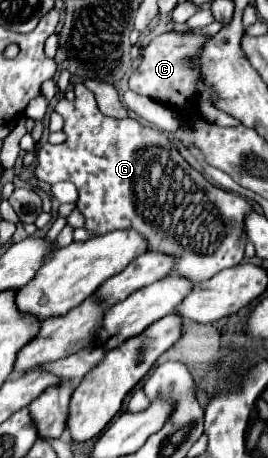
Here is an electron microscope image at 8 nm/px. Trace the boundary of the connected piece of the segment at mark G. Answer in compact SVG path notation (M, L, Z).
M77 83L73 91L75 101L61 99L55 105L55 111L63 115L63 133L67 139L61 145L41 147L35 167L37 179L49 185L57 181L71 181L79 191L79 211L85 215L85 227L91 233L101 235L115 229L133 227L149 241L151 251L177 257L175 271L193 281L211 279L215 273L231 265L239 265L243 259L243 223L239 215L245 215L251 205L241 195L211 185L179 155L167 135L155 129L145 129L133 117L105 117L97 107L95 95L85 89L83 83Z

